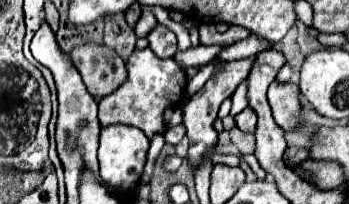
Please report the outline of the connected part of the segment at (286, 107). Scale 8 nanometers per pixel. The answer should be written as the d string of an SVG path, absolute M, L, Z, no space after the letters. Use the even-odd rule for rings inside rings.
M274 80L268 88L268 102L274 112L274 120L282 130L296 130L300 128L300 92L298 86L286 82L280 84Z

